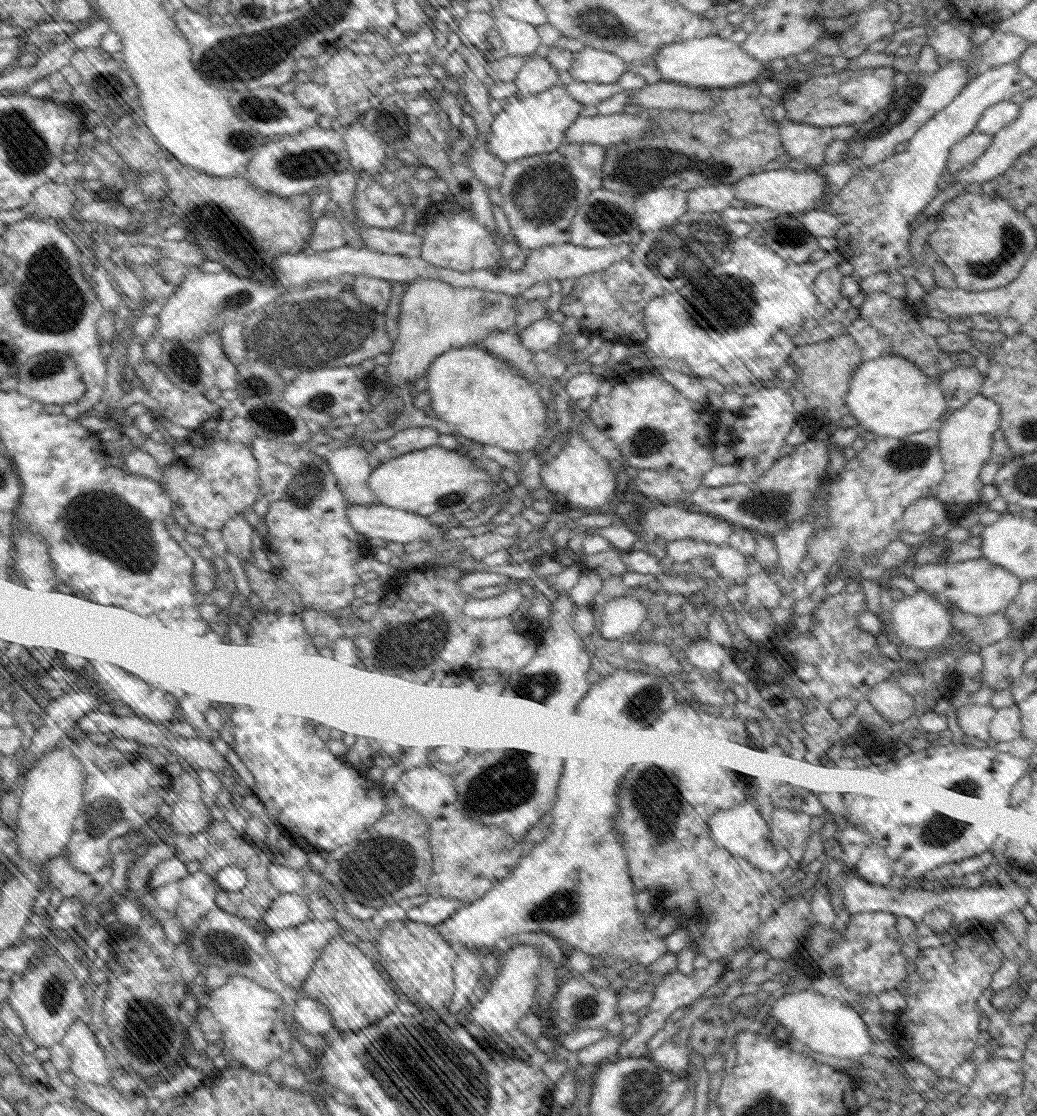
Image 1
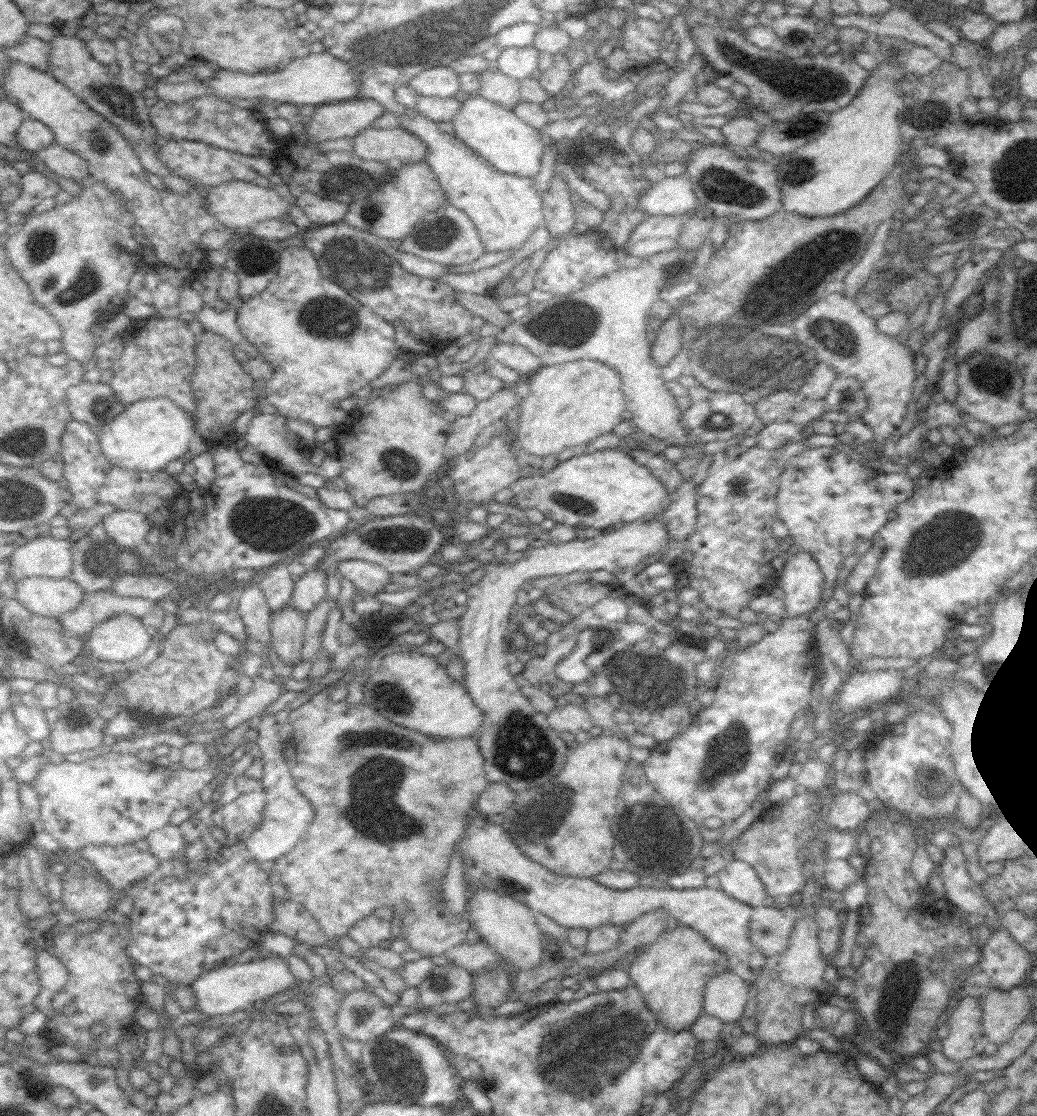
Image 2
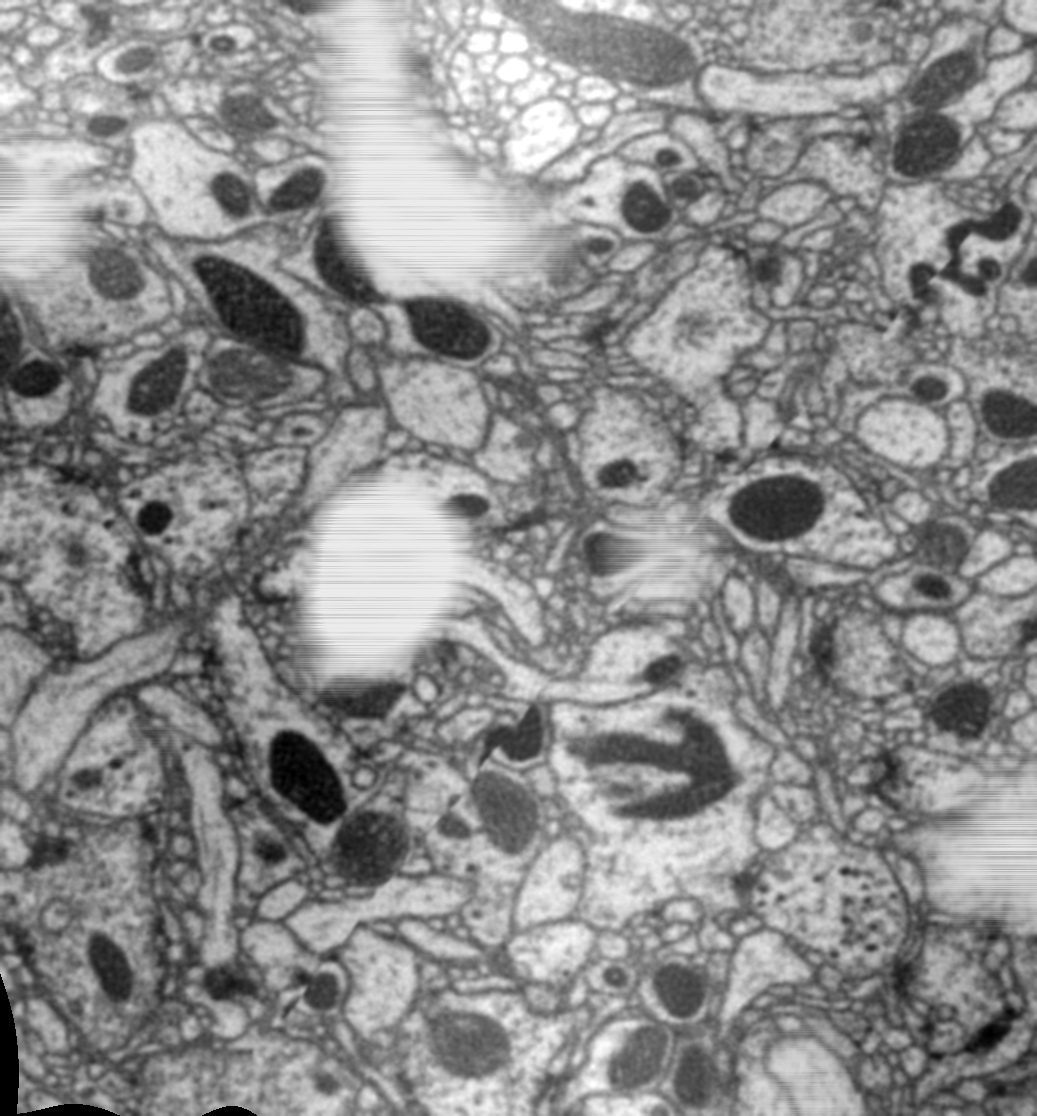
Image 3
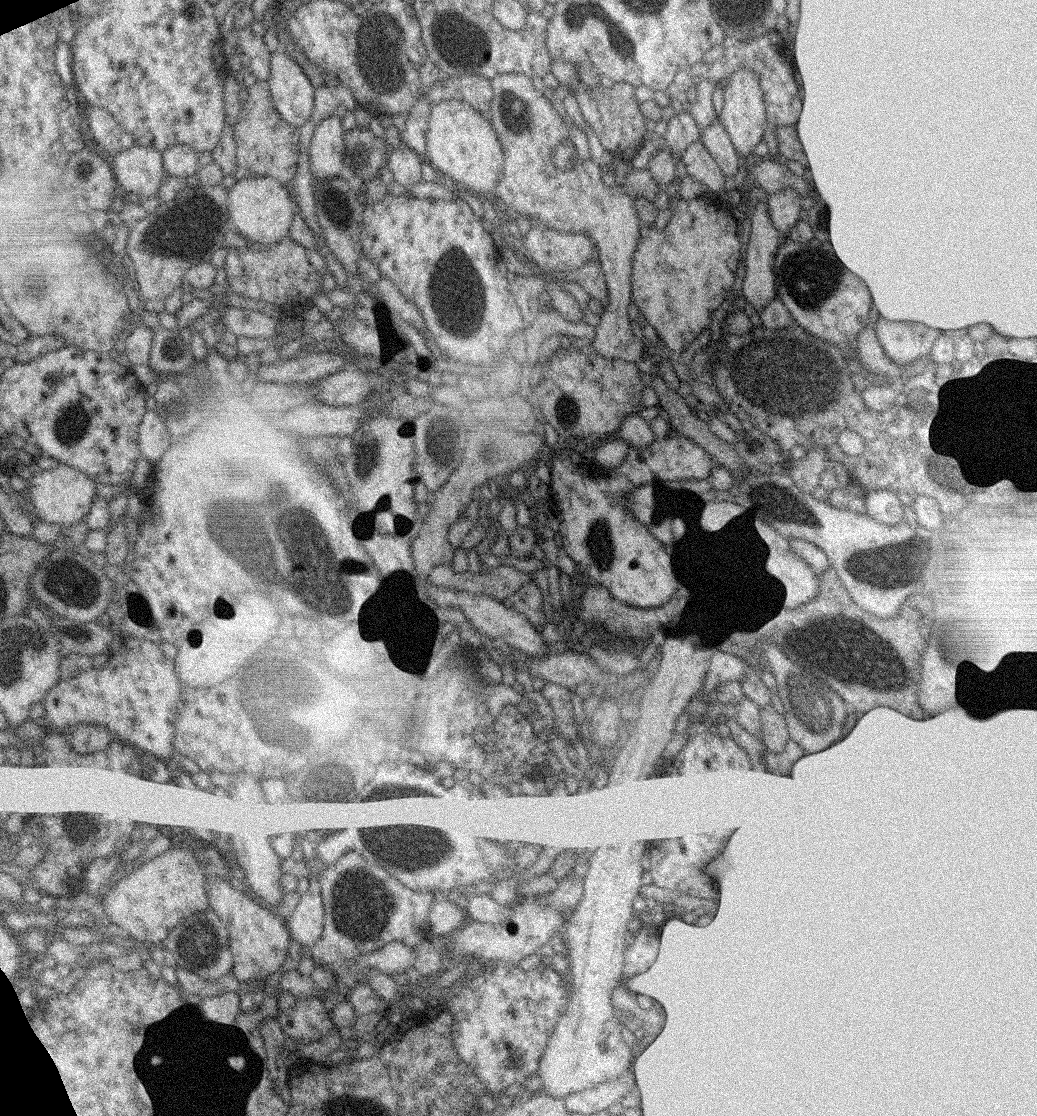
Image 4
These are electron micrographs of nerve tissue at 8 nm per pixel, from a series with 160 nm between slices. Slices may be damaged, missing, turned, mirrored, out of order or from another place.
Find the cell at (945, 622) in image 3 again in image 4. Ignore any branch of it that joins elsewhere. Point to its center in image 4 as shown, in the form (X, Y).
(262, 211)

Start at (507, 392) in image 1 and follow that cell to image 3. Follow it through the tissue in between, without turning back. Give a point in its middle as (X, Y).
(441, 405)

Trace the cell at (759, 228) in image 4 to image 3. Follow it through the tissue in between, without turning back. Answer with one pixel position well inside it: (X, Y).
(633, 256)

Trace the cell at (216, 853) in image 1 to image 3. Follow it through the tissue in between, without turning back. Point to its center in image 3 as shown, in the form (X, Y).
(267, 859)

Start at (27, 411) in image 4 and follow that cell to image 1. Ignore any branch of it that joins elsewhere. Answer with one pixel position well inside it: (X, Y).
(869, 959)

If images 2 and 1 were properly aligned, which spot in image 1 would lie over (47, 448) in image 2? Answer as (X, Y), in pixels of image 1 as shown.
(995, 419)

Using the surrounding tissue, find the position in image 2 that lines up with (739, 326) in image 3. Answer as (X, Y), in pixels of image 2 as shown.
(286, 314)

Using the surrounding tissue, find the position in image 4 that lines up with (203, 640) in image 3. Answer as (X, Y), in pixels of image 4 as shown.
(577, 887)

